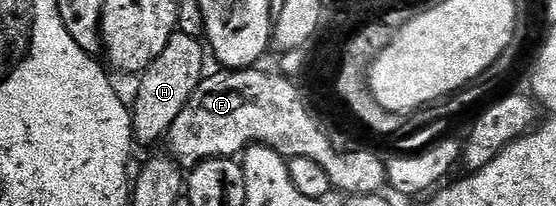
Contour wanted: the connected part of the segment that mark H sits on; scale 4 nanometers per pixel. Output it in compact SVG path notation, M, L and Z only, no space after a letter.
M176 31L172 39L168 39L168 47L164 47L146 72L137 78L138 94L132 100L132 116L134 139L139 146L154 145L169 134L172 123L176 123L180 111L188 107L188 99L192 99L207 72L206 57L208 61L207 46L199 38Z

